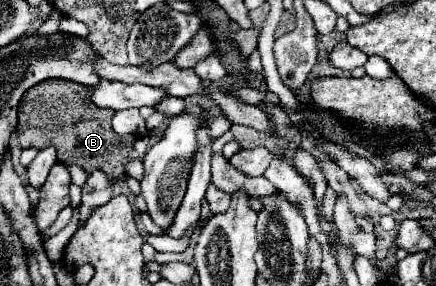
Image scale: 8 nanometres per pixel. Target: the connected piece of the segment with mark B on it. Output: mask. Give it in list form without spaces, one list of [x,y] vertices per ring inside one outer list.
[[[49,79],[37,83],[21,97],[17,137],[21,147],[43,149],[47,145],[53,145],[61,163],[77,163],[87,173],[101,169],[117,181],[123,175],[127,159],[137,157],[133,149],[135,135],[117,135],[111,129],[113,111],[93,105],[91,91],[91,87],[63,79]]]

